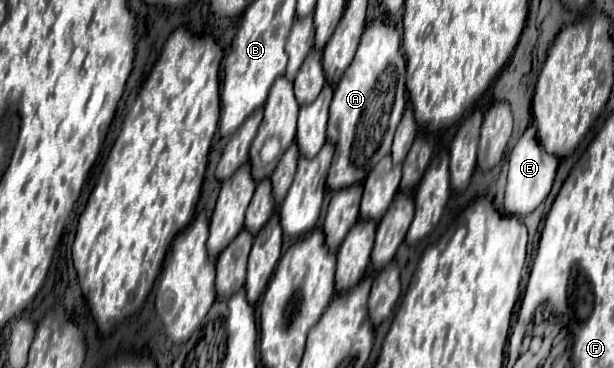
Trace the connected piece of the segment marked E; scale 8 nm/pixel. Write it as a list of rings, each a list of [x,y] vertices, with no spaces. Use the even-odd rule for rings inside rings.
[[[531,123],[525,129],[525,133],[521,135],[521,139],[507,153],[507,163],[509,163],[509,173],[507,173],[507,189],[505,189],[505,213],[523,217],[547,199],[547,195],[551,191],[551,185],[553,185],[553,179],[555,179],[559,159],[555,155],[547,153],[539,145],[535,125]]]

